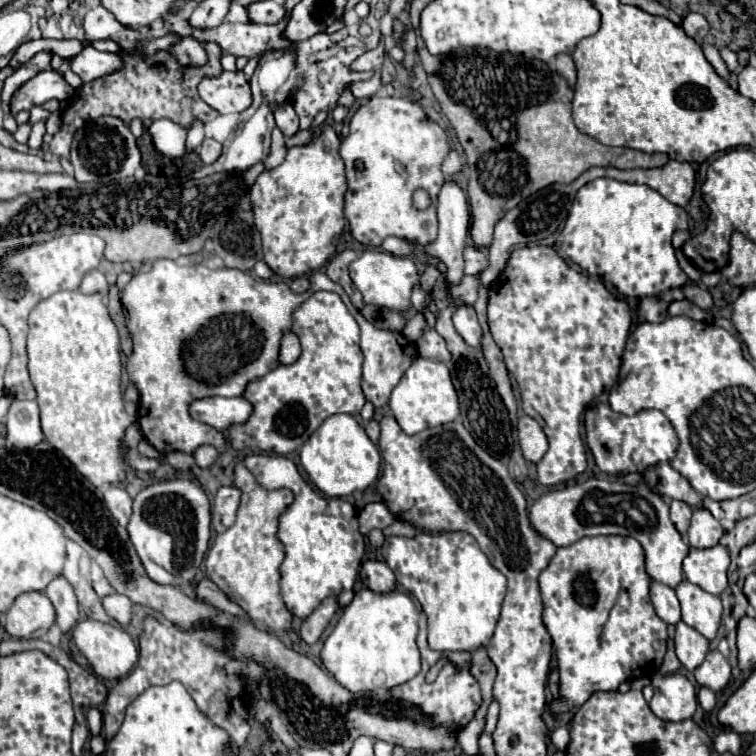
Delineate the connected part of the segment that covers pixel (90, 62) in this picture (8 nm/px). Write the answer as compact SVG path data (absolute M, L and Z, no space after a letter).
M86 46L78 56L70 60L70 70L76 72L82 82L92 82L100 76L116 72L122 68L122 60L114 52L98 52L92 46Z

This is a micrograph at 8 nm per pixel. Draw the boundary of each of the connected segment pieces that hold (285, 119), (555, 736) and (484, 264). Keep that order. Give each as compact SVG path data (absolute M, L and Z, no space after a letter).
M288 102L274 106L274 118L276 118L276 126L282 130L282 134L286 138L290 138L298 132L298 116Z
M556 728L556 730L550 734L550 742L552 742L558 750L566 750L566 746L568 746L568 742L570 742L568 730L566 730L566 728Z
M476 246L464 248L464 274L482 274L488 268L488 254Z

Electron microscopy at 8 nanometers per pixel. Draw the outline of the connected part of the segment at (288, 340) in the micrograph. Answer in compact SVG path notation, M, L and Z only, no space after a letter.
M284 332L282 340L280 340L278 360L280 360L280 364L292 364L292 362L296 362L296 358L300 358L300 340L296 338L294 332Z

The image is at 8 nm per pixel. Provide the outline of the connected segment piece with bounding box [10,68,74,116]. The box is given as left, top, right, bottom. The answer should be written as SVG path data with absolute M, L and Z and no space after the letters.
M44 70L24 82L20 90L12 96L10 110L12 116L16 116L20 110L30 110L32 106L42 106L44 102L56 98L56 100L68 100L74 94L74 88L64 80L64 76L56 70Z

